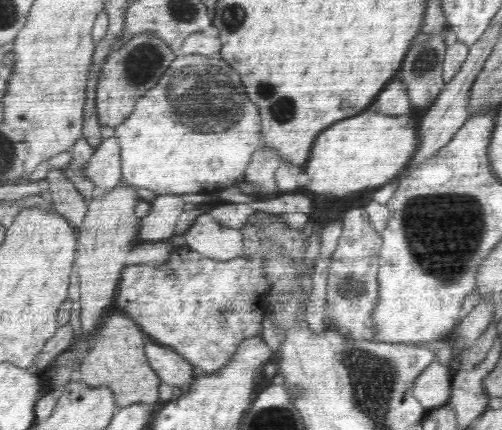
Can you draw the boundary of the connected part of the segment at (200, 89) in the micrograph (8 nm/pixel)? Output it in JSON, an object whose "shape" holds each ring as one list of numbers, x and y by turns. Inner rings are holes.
{"shape":[[182,54,175,57,157,86,143,94,133,112,114,127,115,137,121,145,122,181,137,189,148,188,158,195,218,193,217,190,243,182,251,160,175,158,175,148,181,148,183,134,221,134,241,120,245,114,241,80,237,71,218,55]]}

